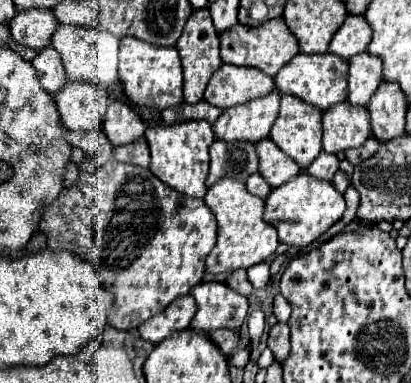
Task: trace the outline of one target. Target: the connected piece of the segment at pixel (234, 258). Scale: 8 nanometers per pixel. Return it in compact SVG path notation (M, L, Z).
M221 178L207 190L203 200L217 220L217 244L205 260L205 270L209 274L229 274L239 268L247 270L259 262L269 260L275 254L279 246L279 236L273 226L263 222L265 202L255 194L247 192L243 182L237 182L233 178Z

